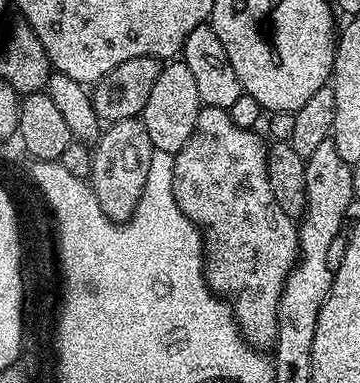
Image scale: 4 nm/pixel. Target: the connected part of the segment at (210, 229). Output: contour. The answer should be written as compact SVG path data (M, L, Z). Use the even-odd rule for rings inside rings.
M204 106L198 116L198 124L194 124L194 132L190 140L176 153L174 160L174 200L178 200L178 208L195 224L200 227L201 235L204 239L204 277L208 279L208 288L213 295L227 300L232 313L236 315L236 325L240 327L240 334L244 341L253 348L271 347L276 341L276 309L280 303L280 297L284 291L286 280L290 272L296 267L298 255L300 253L300 235L298 233L297 223L282 208L278 208L278 200L274 200L274 192L270 192L270 180L268 179L268 146L266 142L256 135L255 129L247 130L234 124L234 120L228 115L227 110L214 108L213 106Z

